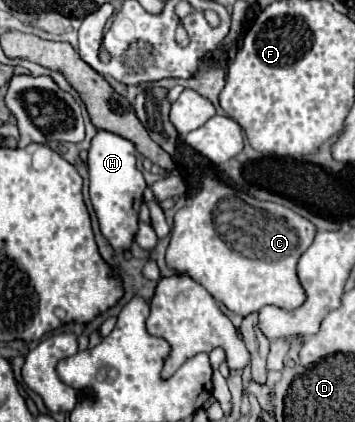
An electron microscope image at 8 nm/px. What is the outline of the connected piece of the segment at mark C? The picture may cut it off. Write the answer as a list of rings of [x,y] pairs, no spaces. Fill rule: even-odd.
[[[218,184],[214,188],[204,188],[196,192],[192,200],[176,212],[170,244],[166,250],[166,264],[170,270],[194,278],[218,302],[222,302],[228,310],[240,316],[258,312],[266,304],[294,310],[306,300],[304,288],[300,286],[296,276],[296,262],[308,250],[314,236],[314,224],[294,214],[290,208],[278,206],[274,202],[262,202],[262,208],[254,208],[238,198],[234,194],[234,188]]]

